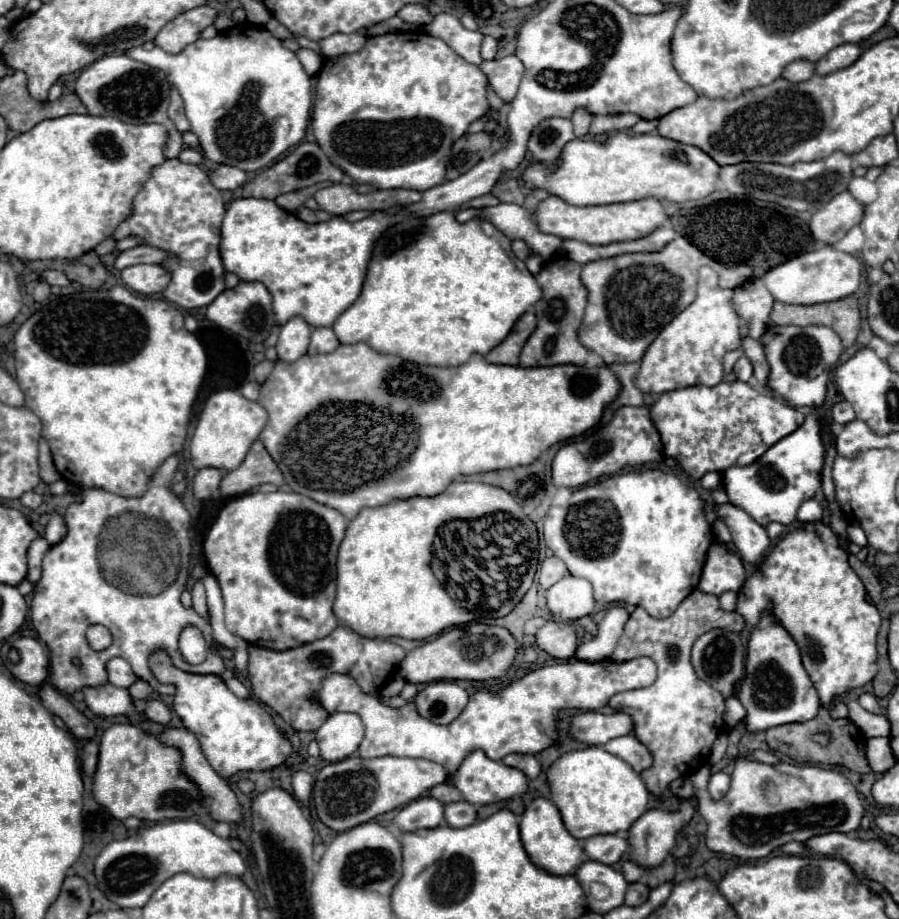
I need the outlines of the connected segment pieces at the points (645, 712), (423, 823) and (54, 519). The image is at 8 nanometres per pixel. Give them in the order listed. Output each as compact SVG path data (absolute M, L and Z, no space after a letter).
M693 590L681 606L663 620L651 618L643 608L635 608L613 652L615 662L649 656L657 664L657 680L651 686L619 692L609 700L613 710L627 712L633 718L637 740L645 744L653 756L653 766L641 772L647 790L653 794L661 794L669 782L675 780L677 768L689 764L693 758L707 756L725 726L725 700L707 682L697 678L691 664L691 648L695 640L717 626L733 626L733 632L741 632L745 622L737 612L725 612L719 606L717 596Z
M417 798L409 802L405 808L399 810L399 814L393 818L397 828L401 832L405 830L425 830L425 828L437 828L443 822L443 810L445 806L431 798Z
M51 514L51 520L49 520L47 532L45 532L45 540L53 546L53 544L57 544L63 536L65 536L65 524L63 524L63 518L61 518L59 514Z

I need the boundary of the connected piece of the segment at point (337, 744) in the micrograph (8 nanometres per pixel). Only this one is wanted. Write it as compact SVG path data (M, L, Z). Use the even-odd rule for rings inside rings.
M335 712L315 730L321 758L327 762L343 760L357 752L363 740L363 722L357 714Z

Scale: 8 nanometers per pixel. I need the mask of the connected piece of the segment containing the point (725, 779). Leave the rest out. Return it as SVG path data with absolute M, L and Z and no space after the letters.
M717 772L717 774L711 776L711 780L709 780L709 794L711 794L713 800L721 800L727 794L729 780L731 778L725 772Z

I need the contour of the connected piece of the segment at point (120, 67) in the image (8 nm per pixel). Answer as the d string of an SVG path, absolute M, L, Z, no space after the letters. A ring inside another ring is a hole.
M109 54L91 66L87 66L75 82L75 94L85 104L91 116L113 116L121 122L131 124L161 124L167 128L167 142L165 142L165 158L177 158L183 140L173 122L167 116L169 106L169 84L165 96L165 74L155 70L143 62L137 62L125 54Z

